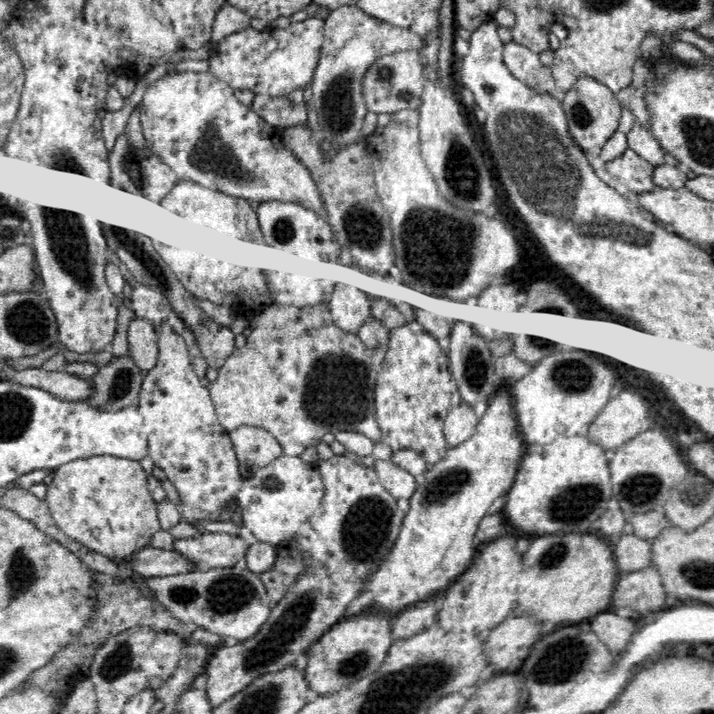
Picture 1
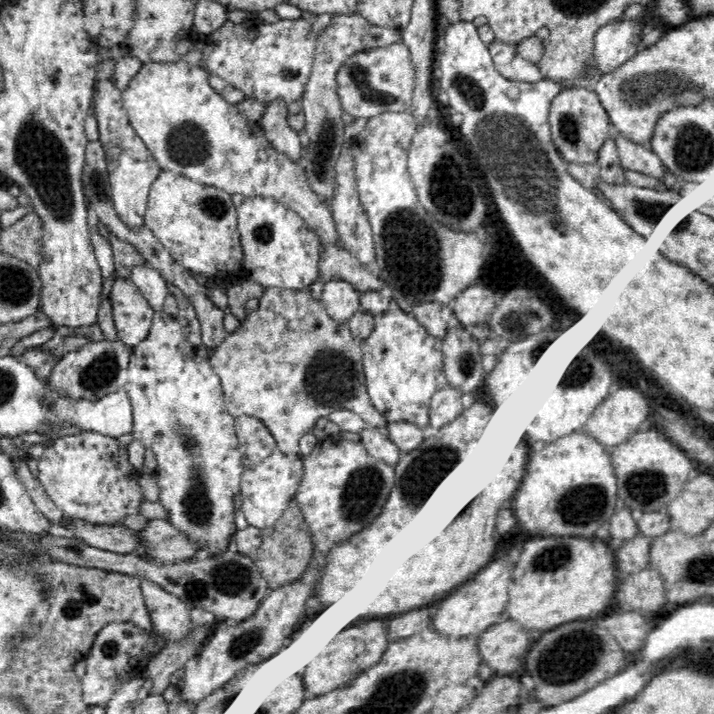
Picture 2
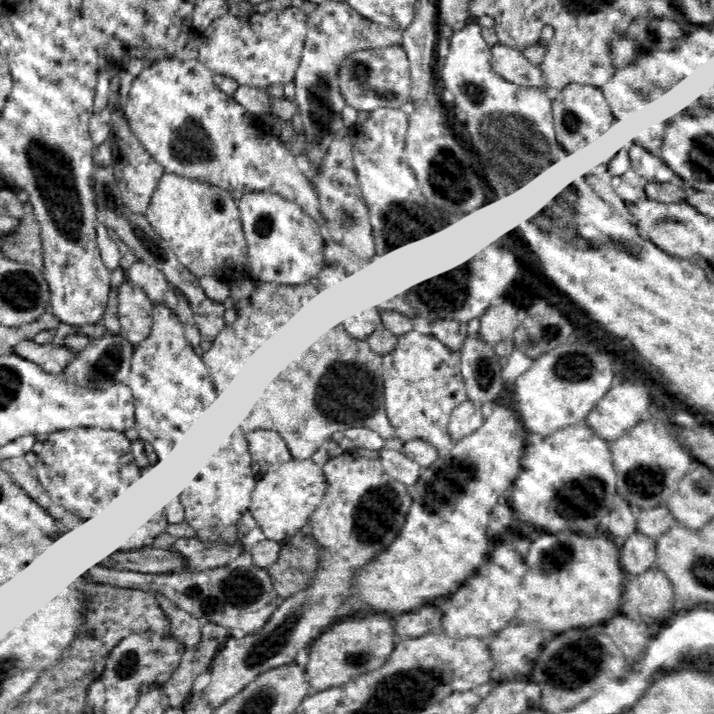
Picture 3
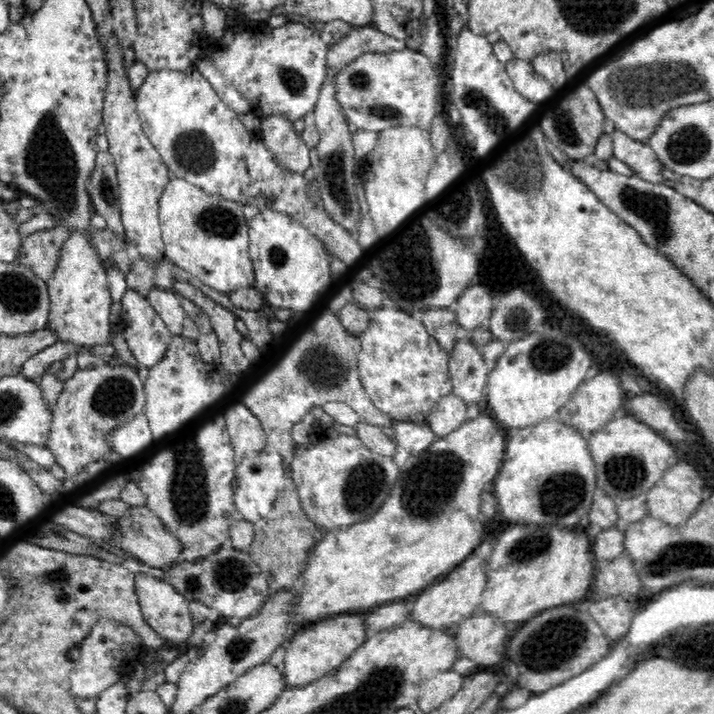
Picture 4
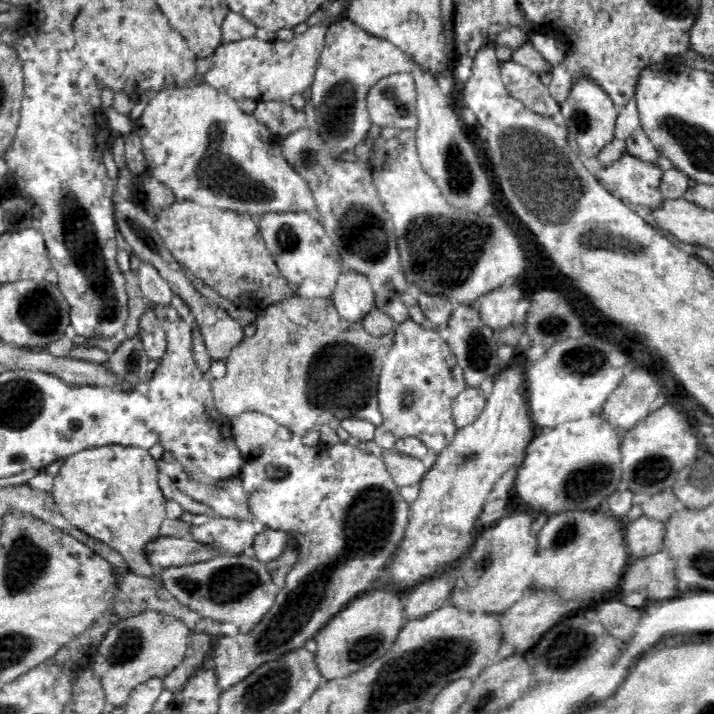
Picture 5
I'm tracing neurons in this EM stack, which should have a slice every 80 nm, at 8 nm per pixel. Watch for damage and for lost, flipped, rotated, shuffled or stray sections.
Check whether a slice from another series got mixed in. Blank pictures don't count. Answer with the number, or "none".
none

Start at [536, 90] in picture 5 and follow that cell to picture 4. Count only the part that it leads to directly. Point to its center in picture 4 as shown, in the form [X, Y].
[527, 81]

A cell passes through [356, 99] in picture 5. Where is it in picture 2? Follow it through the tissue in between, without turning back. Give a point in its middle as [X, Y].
[349, 34]

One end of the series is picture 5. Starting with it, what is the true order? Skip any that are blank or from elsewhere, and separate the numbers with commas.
5, 1, 3, 2, 4

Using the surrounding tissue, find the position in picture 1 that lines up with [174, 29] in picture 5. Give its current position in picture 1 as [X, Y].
[176, 21]

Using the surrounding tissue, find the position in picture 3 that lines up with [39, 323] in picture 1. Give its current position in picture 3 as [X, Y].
[38, 296]

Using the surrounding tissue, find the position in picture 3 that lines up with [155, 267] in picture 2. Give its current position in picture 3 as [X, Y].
[154, 263]

